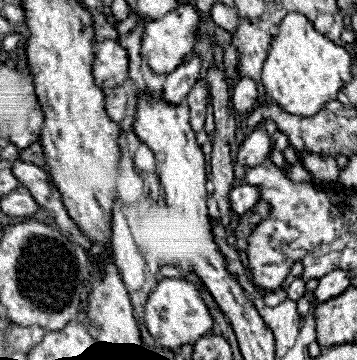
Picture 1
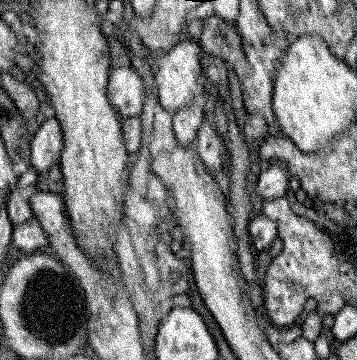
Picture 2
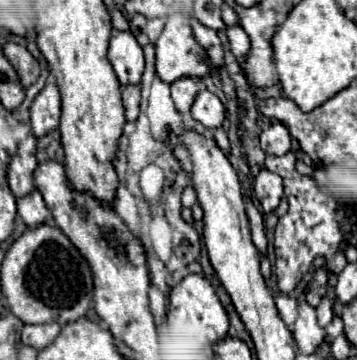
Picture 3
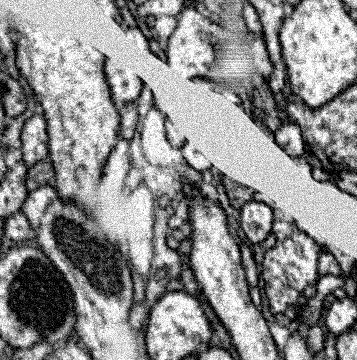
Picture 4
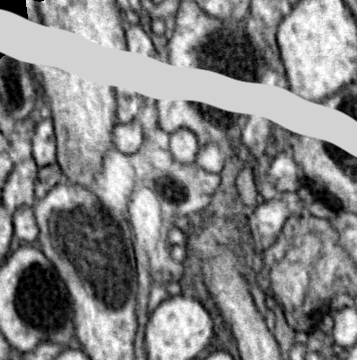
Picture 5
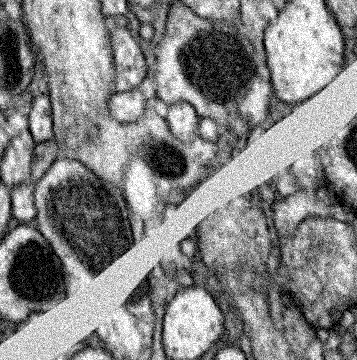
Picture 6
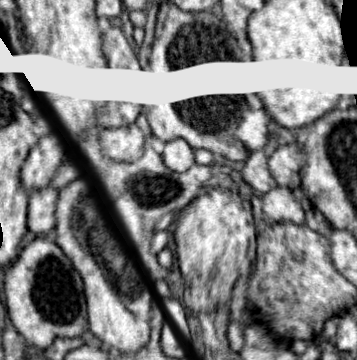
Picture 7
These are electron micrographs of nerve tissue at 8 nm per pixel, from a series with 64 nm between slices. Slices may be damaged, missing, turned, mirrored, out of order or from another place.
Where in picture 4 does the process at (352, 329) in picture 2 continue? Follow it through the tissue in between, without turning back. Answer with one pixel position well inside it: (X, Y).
(343, 314)

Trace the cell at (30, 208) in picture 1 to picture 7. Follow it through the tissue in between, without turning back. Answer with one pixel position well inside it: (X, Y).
(42, 201)

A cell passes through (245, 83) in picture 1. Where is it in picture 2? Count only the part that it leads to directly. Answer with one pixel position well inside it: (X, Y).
(255, 129)

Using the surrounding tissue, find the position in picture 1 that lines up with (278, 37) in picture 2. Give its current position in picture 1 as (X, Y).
(270, 8)

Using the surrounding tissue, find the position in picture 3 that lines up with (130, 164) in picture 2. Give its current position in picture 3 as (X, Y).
(129, 133)

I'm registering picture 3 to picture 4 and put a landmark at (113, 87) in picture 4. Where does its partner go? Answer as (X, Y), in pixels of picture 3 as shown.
(117, 67)

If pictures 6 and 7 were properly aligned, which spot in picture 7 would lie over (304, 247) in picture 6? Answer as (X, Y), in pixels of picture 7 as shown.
(277, 252)

